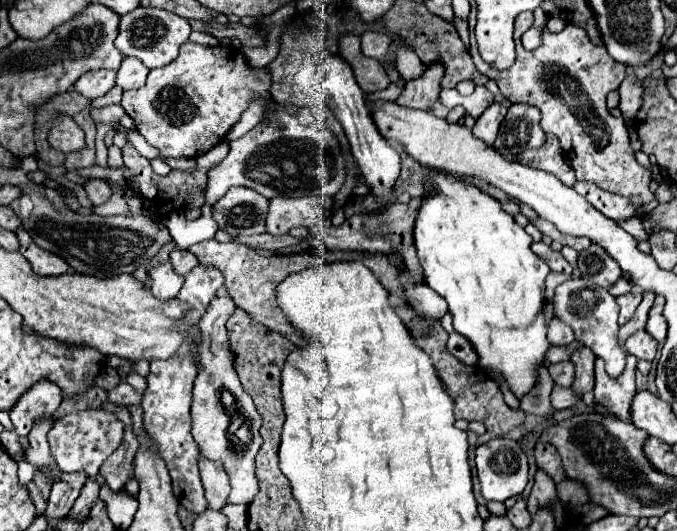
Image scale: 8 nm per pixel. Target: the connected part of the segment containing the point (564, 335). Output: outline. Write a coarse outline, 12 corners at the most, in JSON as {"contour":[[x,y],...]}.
{"contour":[[553,316],[547,338],[553,346],[573,342],[573,330]]}

